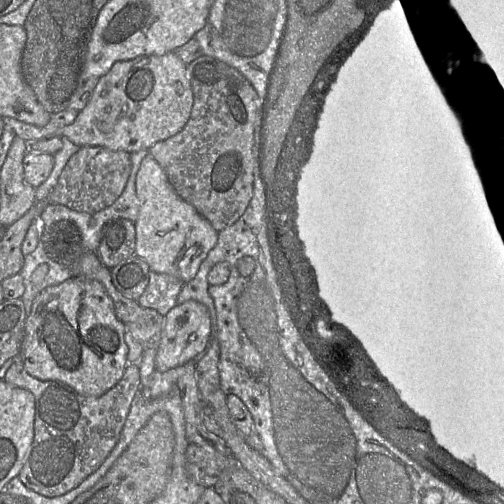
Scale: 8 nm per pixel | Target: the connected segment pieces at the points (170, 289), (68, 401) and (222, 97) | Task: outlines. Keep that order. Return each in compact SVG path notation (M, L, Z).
M151 271L149 283L137 302L141 307L154 309L165 316L178 304L178 294L183 285L175 276Z
M21 360L10 366L4 380L34 395L36 407L34 439L18 477L26 487L48 498L68 493L103 464L118 443L134 397L142 387L140 369L134 363L129 363L120 381L100 397L83 396L62 382L38 380L26 371Z
M207 55L187 65L193 107L185 127L173 137L157 142L150 154L165 171L175 192L218 232L234 224L245 212L253 194L253 170L258 157L261 101L249 81L235 68Z

